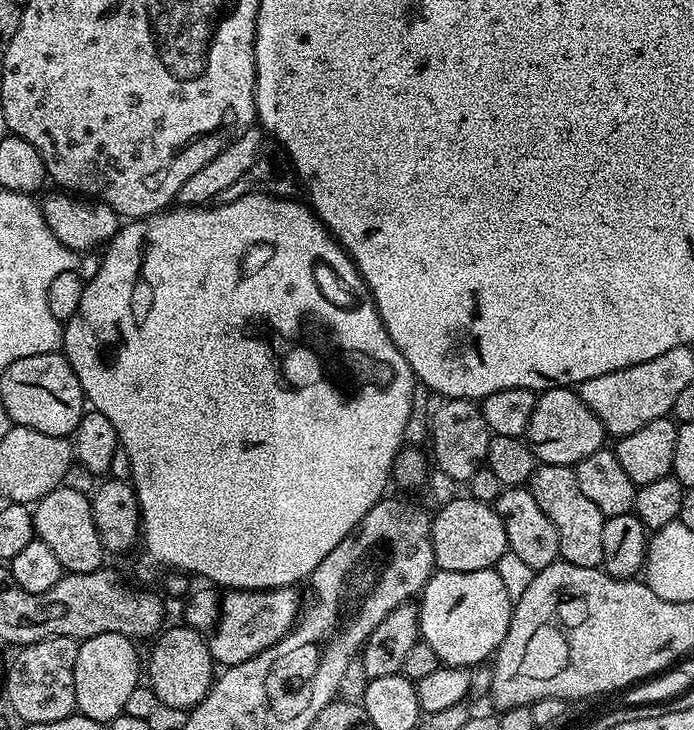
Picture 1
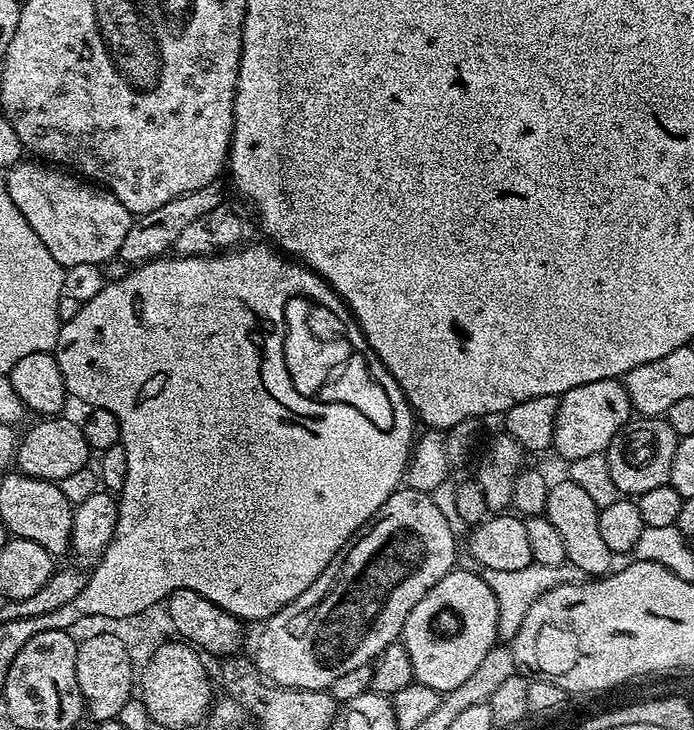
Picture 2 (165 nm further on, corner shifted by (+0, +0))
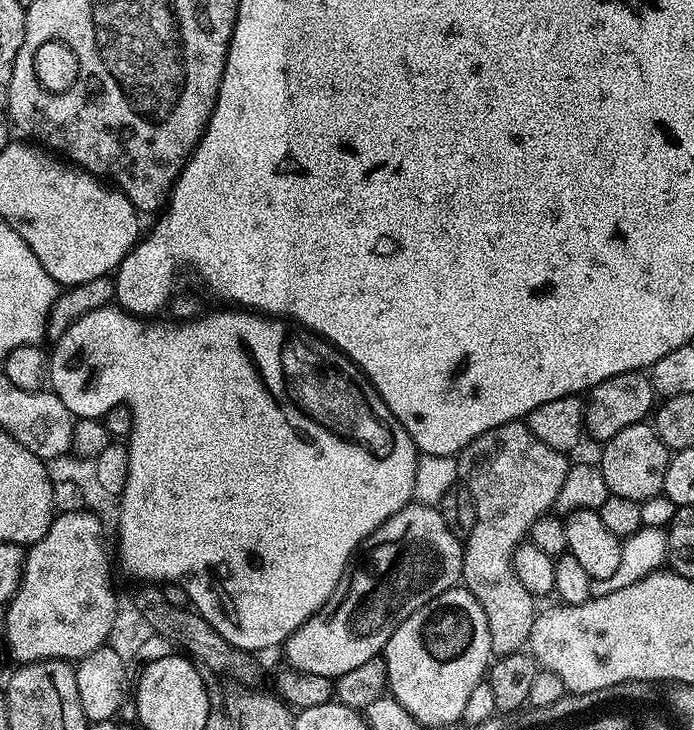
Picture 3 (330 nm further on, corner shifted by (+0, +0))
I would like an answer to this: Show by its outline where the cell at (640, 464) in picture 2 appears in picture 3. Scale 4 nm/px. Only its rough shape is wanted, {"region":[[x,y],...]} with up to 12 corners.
{"region":[[651,423],[603,441],[611,495],[663,493],[670,453]]}

